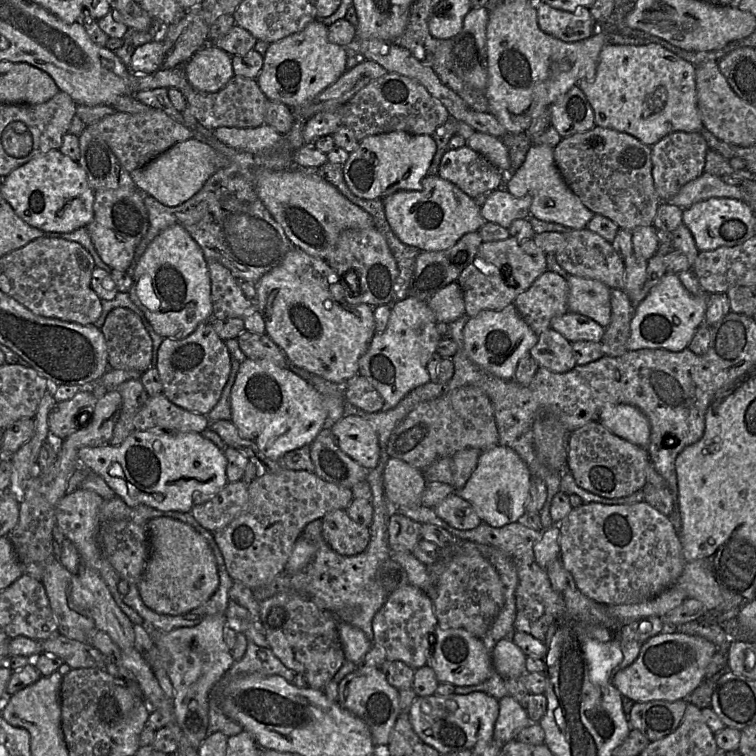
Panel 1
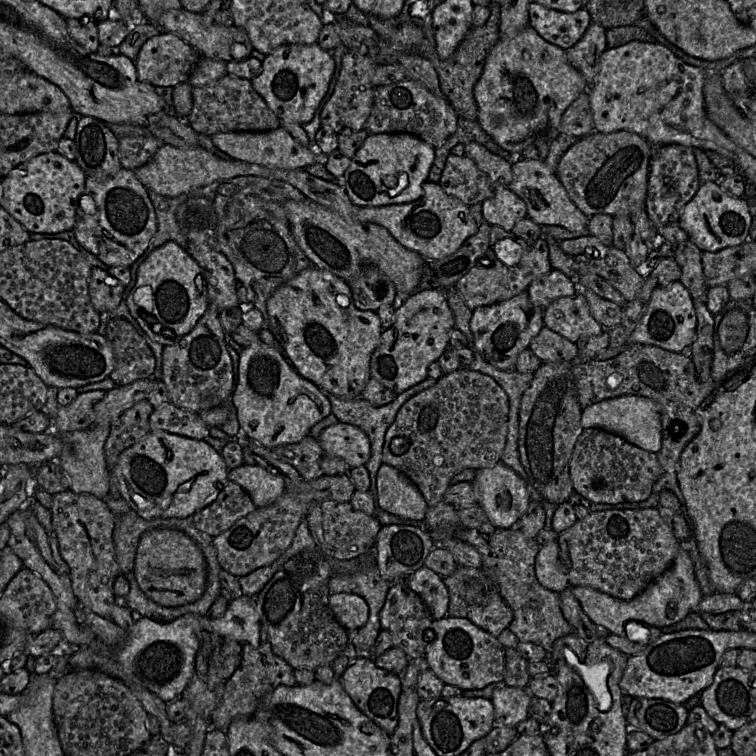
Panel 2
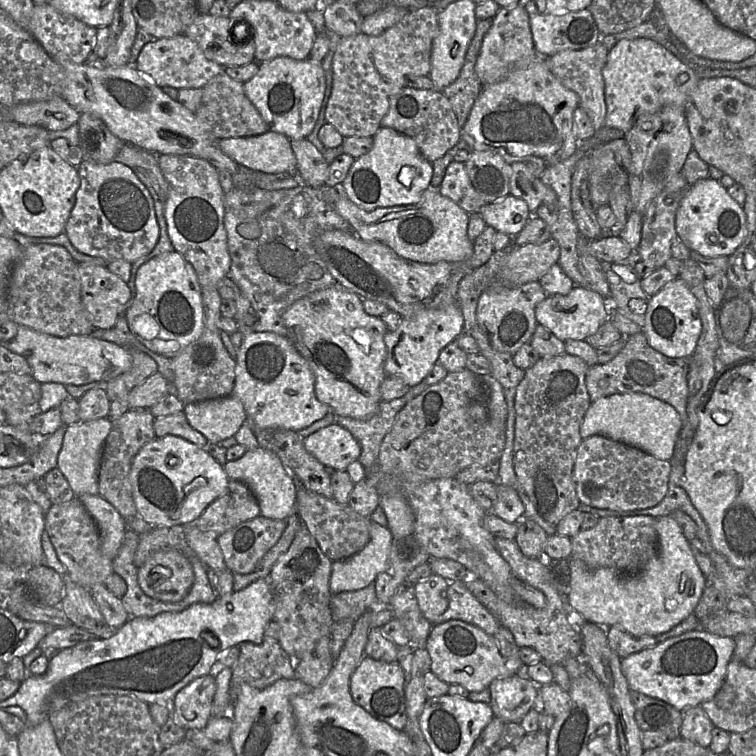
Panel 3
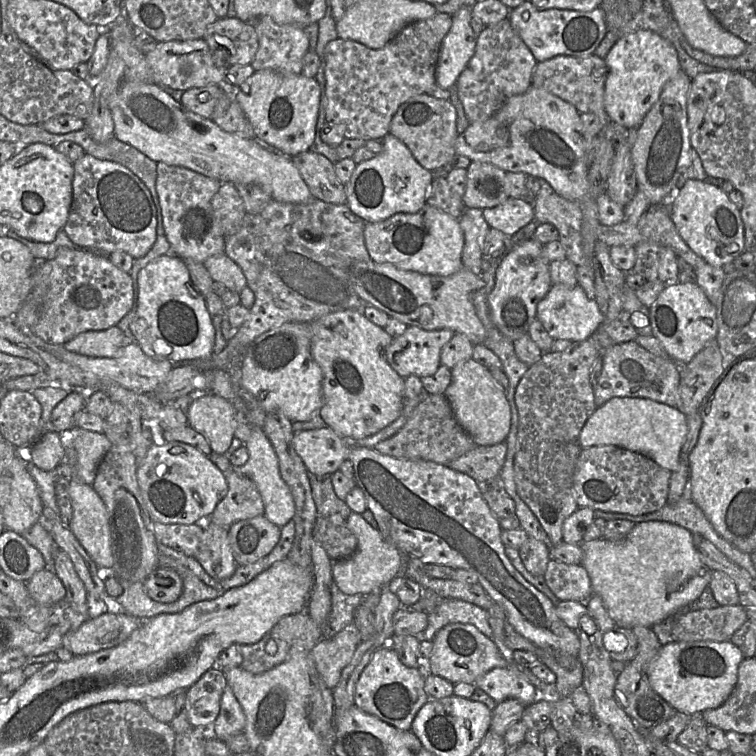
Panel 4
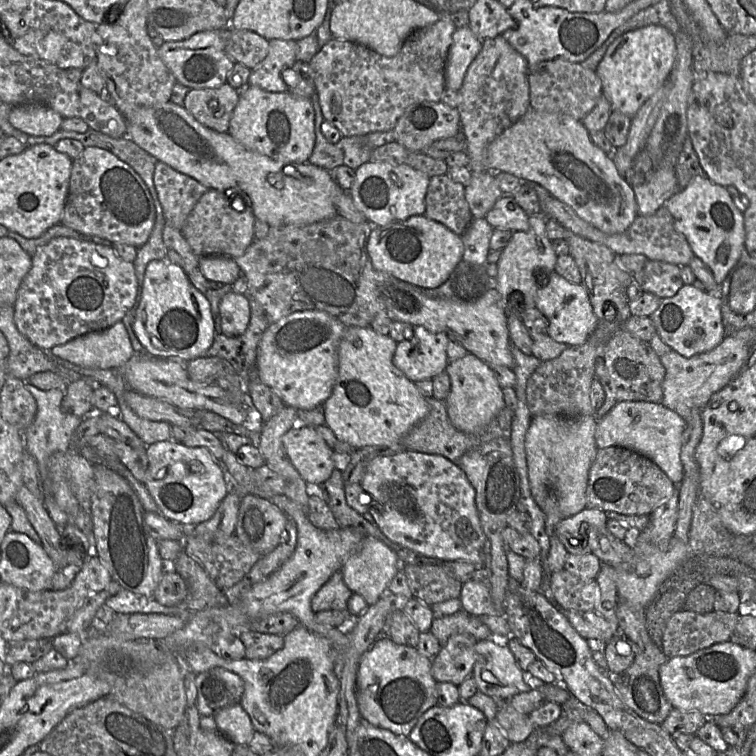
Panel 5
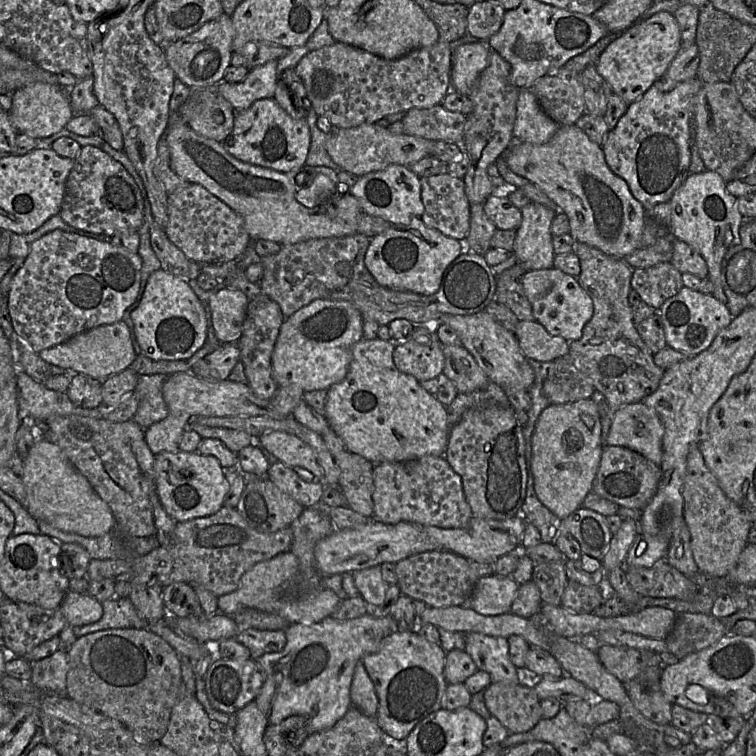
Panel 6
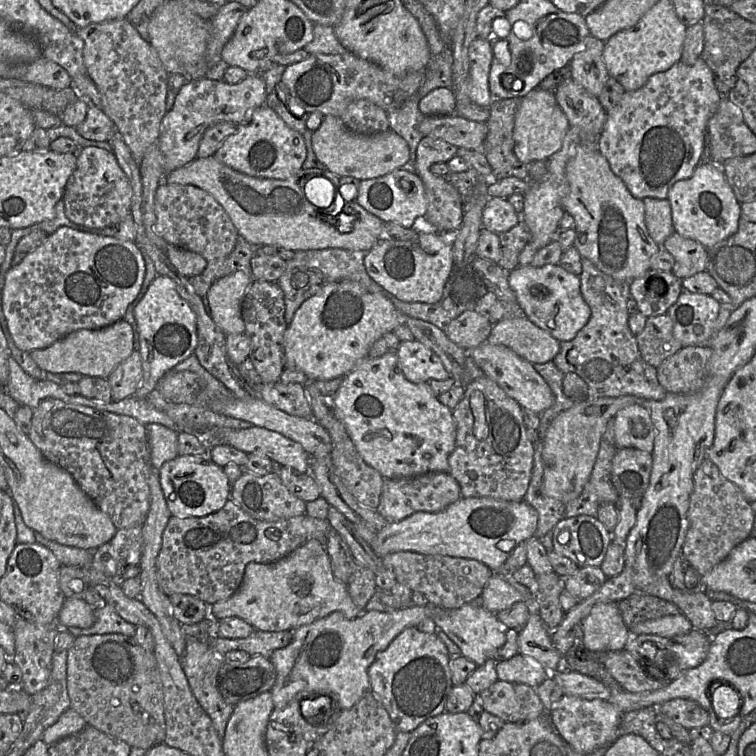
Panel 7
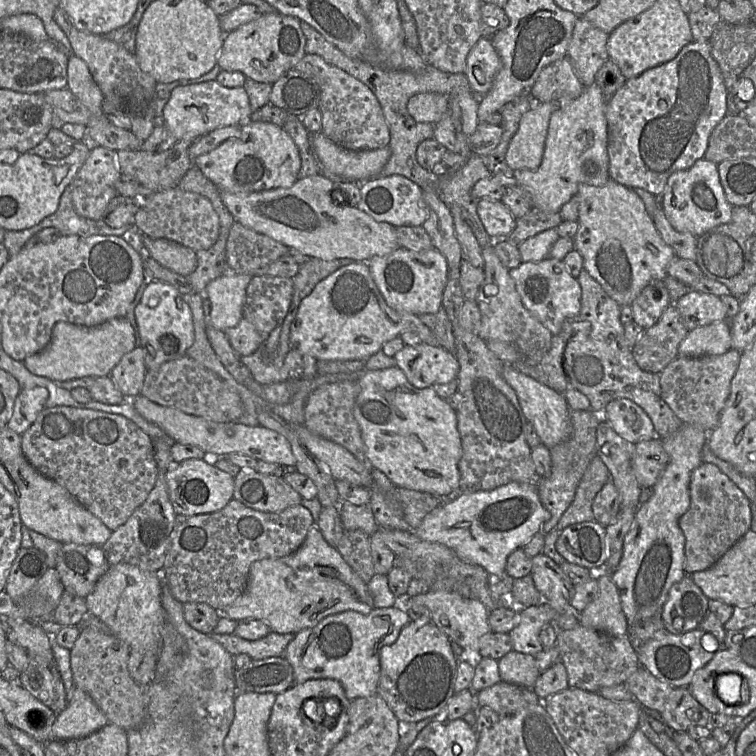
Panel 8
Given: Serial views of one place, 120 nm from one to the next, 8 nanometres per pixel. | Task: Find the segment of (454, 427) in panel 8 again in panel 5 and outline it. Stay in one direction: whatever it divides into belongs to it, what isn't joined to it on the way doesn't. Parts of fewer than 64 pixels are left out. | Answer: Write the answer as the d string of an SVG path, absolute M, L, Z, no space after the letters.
M347 326L345 335L339 346L338 353L338 377L331 396L324 402L324 414L326 425L331 428L338 439L344 441L356 449L371 445L393 445L399 444L401 439L419 422L421 422L430 412L427 398L421 394L415 382L410 380L400 369L398 369L393 357L397 348L397 342L389 335L376 333L371 327Z

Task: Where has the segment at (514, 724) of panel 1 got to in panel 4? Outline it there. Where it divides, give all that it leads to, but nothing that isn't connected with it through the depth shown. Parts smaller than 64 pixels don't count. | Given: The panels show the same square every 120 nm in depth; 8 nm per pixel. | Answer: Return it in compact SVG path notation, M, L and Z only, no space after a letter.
M514 664L505 668L491 669L475 681L475 686L497 703L516 699L529 706L541 697L534 685Z

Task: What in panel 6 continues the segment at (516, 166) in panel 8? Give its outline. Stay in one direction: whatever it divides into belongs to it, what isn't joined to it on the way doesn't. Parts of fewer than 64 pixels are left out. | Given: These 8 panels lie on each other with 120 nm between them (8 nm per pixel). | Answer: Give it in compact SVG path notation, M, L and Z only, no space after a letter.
M521 90L517 100L514 140L536 145L547 143L560 125L545 114L530 90Z

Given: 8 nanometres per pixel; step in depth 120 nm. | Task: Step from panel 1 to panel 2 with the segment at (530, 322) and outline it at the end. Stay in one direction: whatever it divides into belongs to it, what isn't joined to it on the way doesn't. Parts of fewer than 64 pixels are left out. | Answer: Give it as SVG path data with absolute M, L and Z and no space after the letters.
M555 269L534 280L527 288L531 303L543 309L556 299L574 296L579 291L574 279Z

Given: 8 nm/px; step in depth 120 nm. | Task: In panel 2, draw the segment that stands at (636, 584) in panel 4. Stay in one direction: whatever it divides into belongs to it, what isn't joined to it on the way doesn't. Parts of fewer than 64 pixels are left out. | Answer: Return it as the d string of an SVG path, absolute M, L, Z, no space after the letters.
M681 544L671 567L631 600L619 600L587 586L574 586L571 590L589 619L613 634L625 634L625 629L631 624L642 623L656 628L672 625L694 612L703 597L693 562Z

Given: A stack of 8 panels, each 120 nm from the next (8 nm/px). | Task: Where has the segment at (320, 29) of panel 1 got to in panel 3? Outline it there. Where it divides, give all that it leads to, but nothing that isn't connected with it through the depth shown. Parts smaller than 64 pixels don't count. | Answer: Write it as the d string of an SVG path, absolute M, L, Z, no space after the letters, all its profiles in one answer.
M285 56L262 62L257 74L244 83L246 96L268 124L269 131L284 134L290 140L307 139L308 135L313 131L321 109L325 88L326 78L322 62L310 58L295 60Z

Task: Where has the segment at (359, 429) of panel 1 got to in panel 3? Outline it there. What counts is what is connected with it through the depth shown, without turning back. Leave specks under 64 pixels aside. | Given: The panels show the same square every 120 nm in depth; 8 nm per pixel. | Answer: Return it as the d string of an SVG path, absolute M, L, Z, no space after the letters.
M333 423L304 438L306 450L322 463L330 473L334 471L346 471L353 461L357 461L361 455L361 446L353 435L344 427Z

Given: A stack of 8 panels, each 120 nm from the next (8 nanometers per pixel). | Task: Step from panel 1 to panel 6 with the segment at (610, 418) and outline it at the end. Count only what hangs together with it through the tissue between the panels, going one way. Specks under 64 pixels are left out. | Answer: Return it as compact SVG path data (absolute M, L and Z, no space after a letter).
M638 401L615 412L605 443L632 449L660 466L663 436L664 426L657 412Z

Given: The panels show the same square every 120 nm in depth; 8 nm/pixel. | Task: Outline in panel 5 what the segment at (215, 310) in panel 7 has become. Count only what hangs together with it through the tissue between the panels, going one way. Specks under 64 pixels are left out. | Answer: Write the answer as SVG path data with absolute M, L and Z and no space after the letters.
M233 291L226 293L219 304L222 334L236 337L245 332L250 320L247 298Z

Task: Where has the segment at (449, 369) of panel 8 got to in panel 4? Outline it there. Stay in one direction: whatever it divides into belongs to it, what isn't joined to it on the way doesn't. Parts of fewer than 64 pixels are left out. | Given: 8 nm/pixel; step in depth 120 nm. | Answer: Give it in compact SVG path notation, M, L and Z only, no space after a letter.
M410 325L402 335L392 339L387 361L403 378L431 376L441 366L442 349L455 334L451 329L427 331Z

